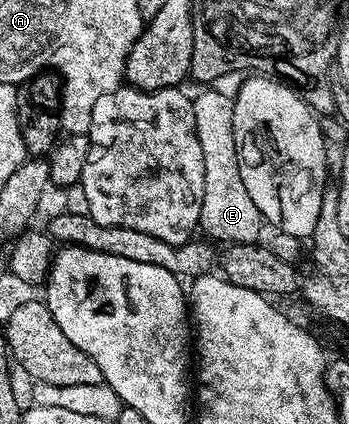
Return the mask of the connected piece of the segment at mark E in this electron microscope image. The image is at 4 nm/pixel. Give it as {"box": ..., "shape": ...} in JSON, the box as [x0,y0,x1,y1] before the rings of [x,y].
{"box":[192,89,264,245],"shape":[[[218,89],[199,90],[202,92],[192,99],[196,133],[200,137],[200,149],[204,149],[204,201],[200,209],[200,231],[203,236],[219,244],[222,242],[222,245],[256,243],[263,238],[264,220],[240,178],[236,141],[232,133],[234,101],[229,94],[226,96],[224,92],[214,90]]]}

